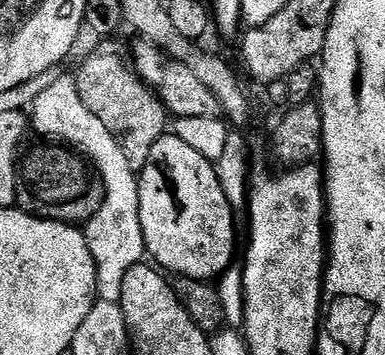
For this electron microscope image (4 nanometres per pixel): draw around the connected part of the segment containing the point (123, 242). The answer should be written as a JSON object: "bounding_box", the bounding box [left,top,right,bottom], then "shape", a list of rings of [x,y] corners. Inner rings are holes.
{"bounding_box":[30,75,147,303],"shape":[[[59,75],[56,82],[37,97],[30,107],[30,124],[33,133],[35,130],[38,134],[52,137],[49,139],[82,151],[101,173],[106,189],[104,204],[100,212],[85,223],[84,233],[88,252],[92,252],[92,260],[96,264],[98,298],[103,302],[121,303],[124,276],[128,276],[131,268],[147,257],[144,232],[140,228],[140,196],[135,170],[129,167],[124,152],[104,122],[85,107],[73,75]]]}

